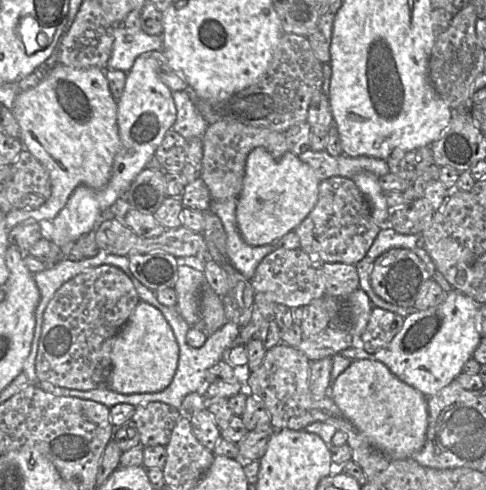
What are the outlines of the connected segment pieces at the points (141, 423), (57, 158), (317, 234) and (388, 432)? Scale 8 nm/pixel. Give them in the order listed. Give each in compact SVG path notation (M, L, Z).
M150 402L135 406L132 421L138 428L140 445L142 447L165 447L182 415L184 414L181 410L162 402Z
M57 63L35 86L19 93L12 113L20 127L20 140L47 170L51 180L51 196L36 210L14 209L6 214L6 228L11 231L21 223L36 223L47 231L50 221L65 207L73 191L80 185L98 190L108 183L114 158L122 150L117 124L117 101L110 92L105 70L98 67L78 69Z
M332 176L320 181L318 201L295 232L300 240L300 249L321 263L355 265L364 258L380 229L367 200L352 178Z
M355 360L327 388L330 397L345 417L378 450L393 459L406 459L420 451L426 441L428 427L428 403L420 391L401 381L389 368L375 360Z

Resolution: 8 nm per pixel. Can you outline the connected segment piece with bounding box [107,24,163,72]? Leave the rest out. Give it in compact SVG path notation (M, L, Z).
M123 24L114 26L113 37L112 53L107 63L108 69L129 72L141 54L163 50L161 35L148 35L141 29L133 30Z

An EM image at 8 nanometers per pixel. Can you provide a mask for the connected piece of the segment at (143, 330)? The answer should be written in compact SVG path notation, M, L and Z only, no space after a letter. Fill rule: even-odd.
M139 301L112 343L112 370L108 388L121 394L156 393L166 389L175 375L179 347L171 326L160 310Z

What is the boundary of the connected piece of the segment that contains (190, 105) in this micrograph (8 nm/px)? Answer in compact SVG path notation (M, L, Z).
M173 91L172 96L177 110L176 121L172 129L186 140L202 138L209 124L202 117L192 101L192 95L186 91Z

